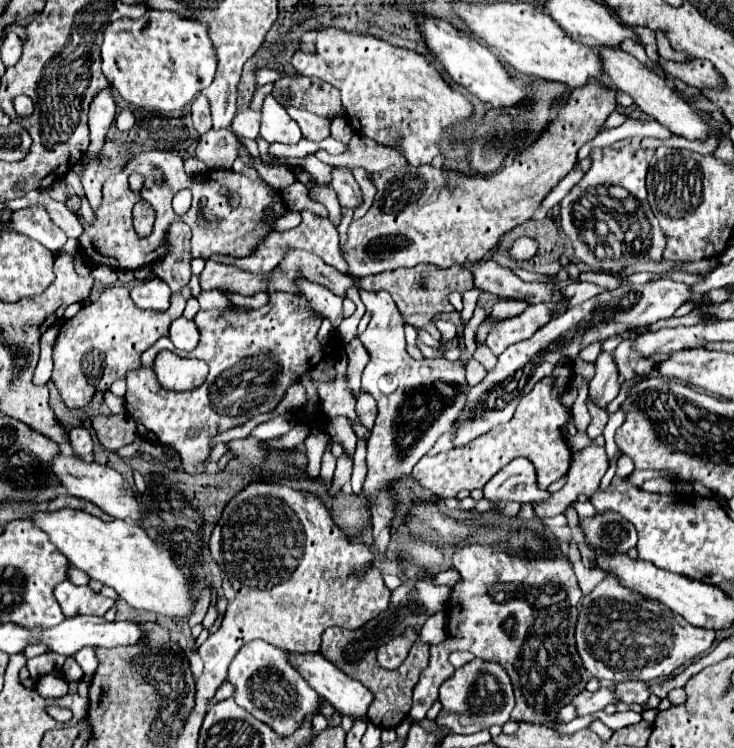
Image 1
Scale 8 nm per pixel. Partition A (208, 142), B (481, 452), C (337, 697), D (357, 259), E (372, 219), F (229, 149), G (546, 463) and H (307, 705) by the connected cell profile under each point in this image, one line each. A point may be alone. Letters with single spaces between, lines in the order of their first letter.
A F
B G
C
D E
H

